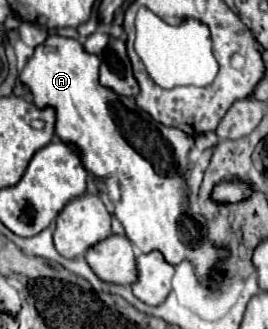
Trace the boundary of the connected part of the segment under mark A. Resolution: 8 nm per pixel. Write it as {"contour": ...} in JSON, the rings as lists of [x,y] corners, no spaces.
{"contour":[[[51,35],[35,49],[19,79],[29,87],[35,105],[55,109],[55,133],[63,143],[75,145],[89,173],[101,177],[129,241],[141,253],[161,251],[173,267],[189,261],[201,285],[219,287],[223,275],[219,273],[219,279],[213,275],[227,261],[227,249],[207,241],[207,221],[189,211],[189,193],[181,177],[187,173],[187,155],[195,141],[181,129],[157,123],[131,97],[121,97],[103,87],[99,83],[99,63],[99,57],[85,53],[77,39]]]}

